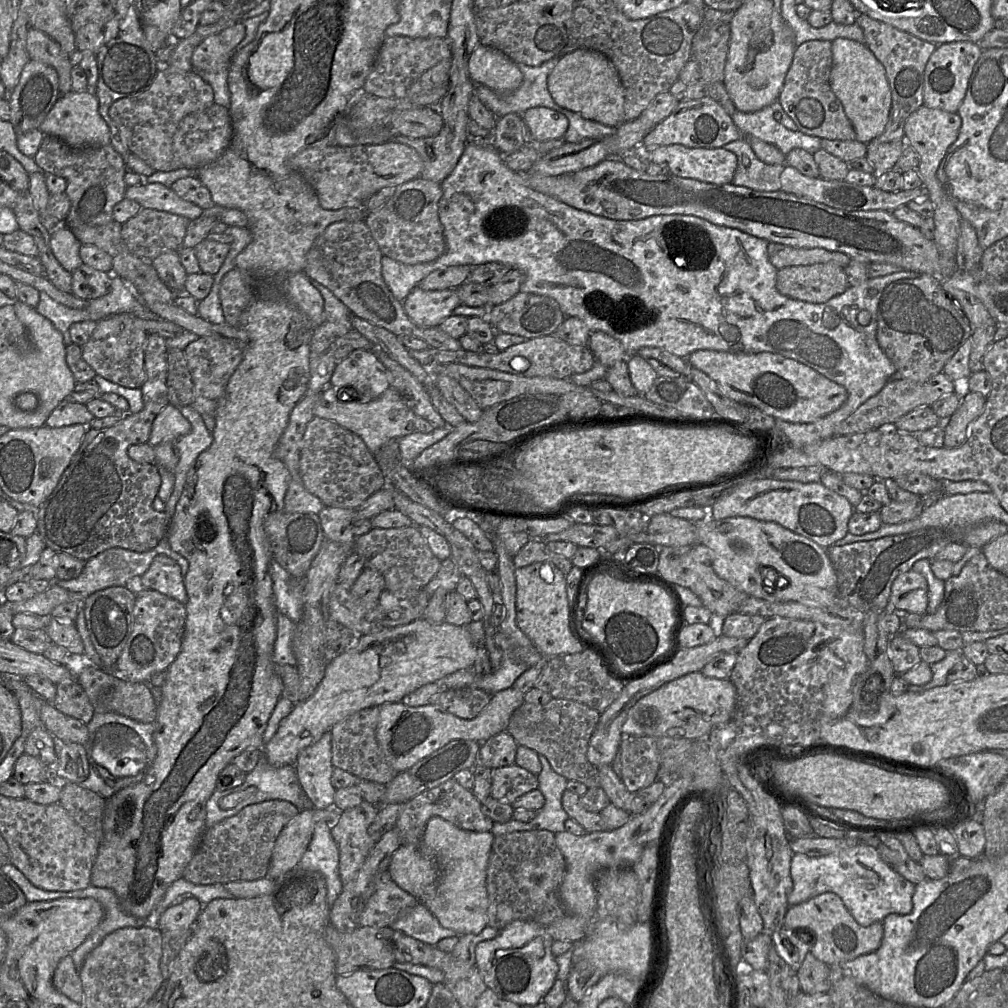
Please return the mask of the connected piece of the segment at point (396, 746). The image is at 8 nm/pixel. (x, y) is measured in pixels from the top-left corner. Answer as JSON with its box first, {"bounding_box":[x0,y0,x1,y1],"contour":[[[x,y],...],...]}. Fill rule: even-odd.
{"bounding_box":[376,687,524,772],"contour":[[[514,687],[492,695],[490,702],[474,719],[459,718],[437,704],[408,706],[390,702],[379,707],[376,738],[386,761],[397,772],[403,772],[422,758],[457,739],[485,742],[496,734],[506,731],[513,712],[524,703],[524,694]]]}

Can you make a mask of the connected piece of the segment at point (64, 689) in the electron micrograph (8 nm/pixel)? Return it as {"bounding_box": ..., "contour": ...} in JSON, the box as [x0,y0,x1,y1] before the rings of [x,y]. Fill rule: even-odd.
{"bounding_box":[51,682,95,725],"contour":[[[77,682],[56,685],[56,696],[51,704],[61,713],[78,719],[85,725],[95,713],[87,694]]]}

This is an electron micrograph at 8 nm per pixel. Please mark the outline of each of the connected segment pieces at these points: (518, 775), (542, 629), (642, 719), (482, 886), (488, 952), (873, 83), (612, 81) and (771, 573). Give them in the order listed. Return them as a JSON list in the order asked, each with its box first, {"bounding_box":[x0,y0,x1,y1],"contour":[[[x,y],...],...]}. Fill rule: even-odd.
[{"bounding_box":[490,764,538,804],"contour":[[[517,764],[492,768],[490,796],[512,804],[525,793],[538,789],[538,777]]]},{"bounding_box":[515,561,586,657],"contour":[[[543,561],[517,568],[515,579],[517,625],[542,654],[554,657],[586,649],[572,625],[572,604],[569,606],[566,576],[556,565]]]},{"bounding_box":[622,671,736,739],"contour":[[[701,671],[691,672],[639,699],[627,713],[622,735],[706,739],[715,726],[731,718],[736,697],[736,688],[729,679],[708,677]]]},{"bounding_box":[388,817,494,935],"contour":[[[433,817],[427,822],[420,844],[401,844],[392,856],[388,870],[393,880],[427,907],[443,927],[455,930],[459,935],[478,934],[488,925],[487,865],[494,839],[491,831],[464,830],[440,817]],[[433,857],[441,861],[439,882],[431,861]]]},{"bounding_box":[475,920,559,1005],"contour":[[[516,920],[501,929],[494,939],[476,945],[475,964],[487,988],[501,999],[518,1005],[535,1005],[543,1000],[557,979],[559,966],[551,949],[553,941],[546,926]]]},{"bounding_box":[830,38,891,144],"contour":[[[846,38],[832,41],[830,86],[854,127],[856,140],[868,144],[884,132],[891,110],[891,90],[884,66],[864,43]]]},{"bounding_box":[548,48,624,127],"contour":[[[578,48],[561,56],[548,76],[548,90],[559,106],[579,113],[583,118],[607,126],[618,127],[624,122],[624,88],[610,59],[603,53]]]},{"bounding_box":[694,516,847,606],"contour":[[[737,516],[694,523],[700,543],[712,551],[712,566],[716,574],[747,595],[770,602],[847,606],[842,604],[839,596],[837,575],[827,548],[776,522],[751,517]]]}]

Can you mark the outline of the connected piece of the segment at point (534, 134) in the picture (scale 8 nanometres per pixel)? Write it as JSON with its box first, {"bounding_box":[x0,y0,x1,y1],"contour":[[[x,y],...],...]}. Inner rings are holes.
{"bounding_box":[522,106,569,141],"contour":[[[542,106],[527,109],[522,119],[531,137],[538,141],[562,139],[569,125],[564,114]]]}

